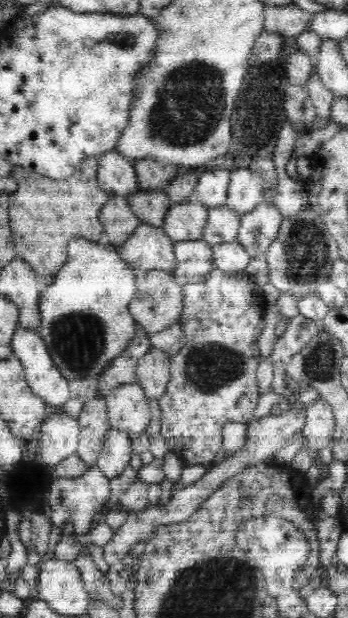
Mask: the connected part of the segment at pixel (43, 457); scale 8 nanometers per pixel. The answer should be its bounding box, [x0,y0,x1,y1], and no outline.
[39,413,80,468]

